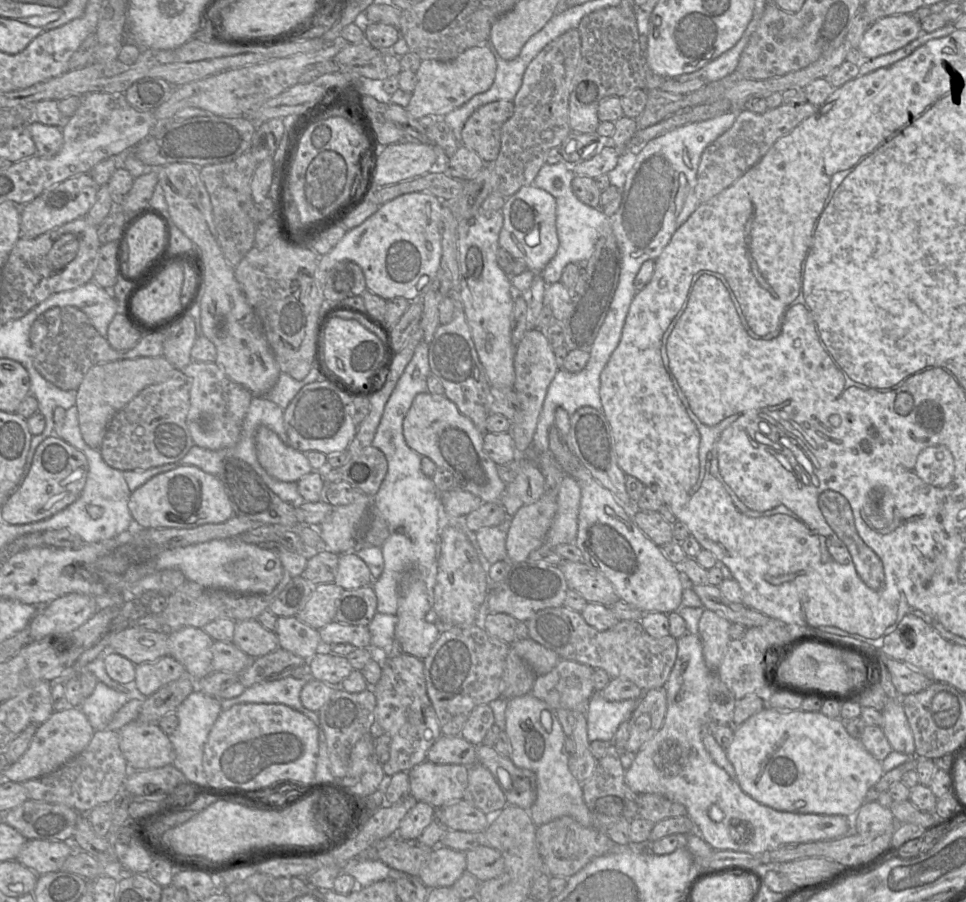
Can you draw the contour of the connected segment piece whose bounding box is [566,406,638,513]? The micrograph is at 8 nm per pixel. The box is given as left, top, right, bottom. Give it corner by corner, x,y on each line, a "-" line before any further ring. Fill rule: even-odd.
585,406
570,416
570,430
566,439
570,451
589,470
591,475
605,488
610,490
620,504
630,513
636,509
635,502
629,497
626,485
626,474
618,465
615,442
610,424
602,410

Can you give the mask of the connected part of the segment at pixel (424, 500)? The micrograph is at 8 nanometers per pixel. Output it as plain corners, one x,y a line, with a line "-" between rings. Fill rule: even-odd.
423,340
420,341
414,351
412,359
407,364
385,405
384,412
372,441
372,446
378,448
384,453
388,463
387,474
380,485
378,492
372,498
372,506
375,512
381,515
388,523
390,535
381,546
384,559
384,570
381,576
372,583
372,587
377,597
377,612
367,627
371,634
372,651
375,653
383,652
387,656
392,655
392,647
395,640
395,627
397,624
396,613
398,609
398,584
402,579
402,576
409,570
415,570
420,573
421,578
426,584
426,577
429,574
431,566
435,562
437,543
438,538
440,537
440,518
442,515
440,494
438,489
436,489
432,478
426,476
422,471
422,456
407,445
403,434
403,421
414,398
419,393
429,392
427,378
431,374
431,371
428,353
429,344

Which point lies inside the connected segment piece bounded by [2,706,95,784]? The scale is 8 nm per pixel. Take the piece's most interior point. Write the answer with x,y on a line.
65,733

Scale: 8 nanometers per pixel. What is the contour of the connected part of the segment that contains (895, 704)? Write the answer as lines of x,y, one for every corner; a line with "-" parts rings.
889,698
881,711
883,715
883,732
894,751
916,756
914,737
904,712
901,698

